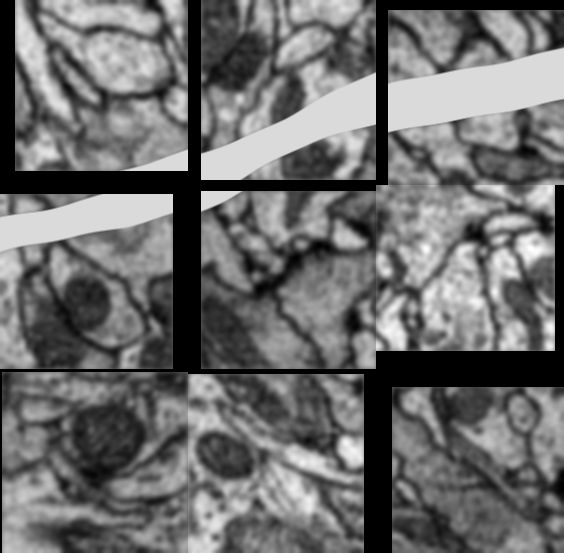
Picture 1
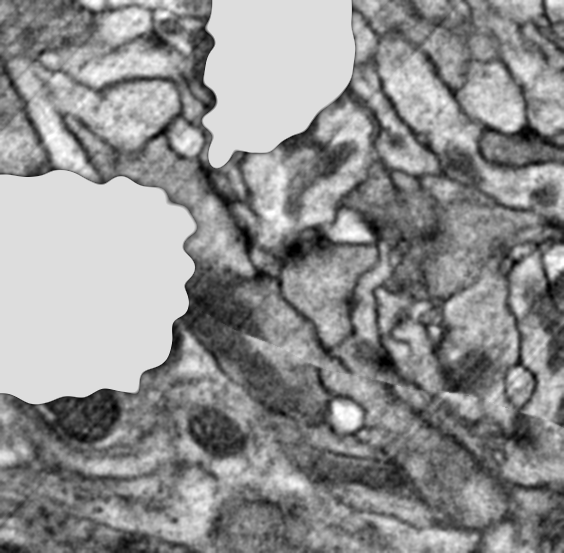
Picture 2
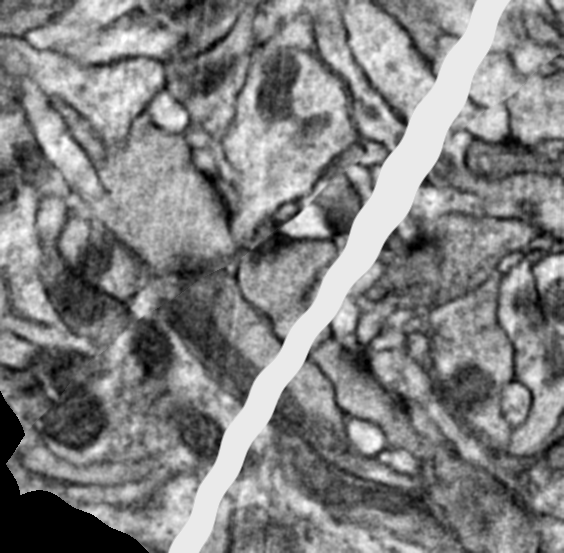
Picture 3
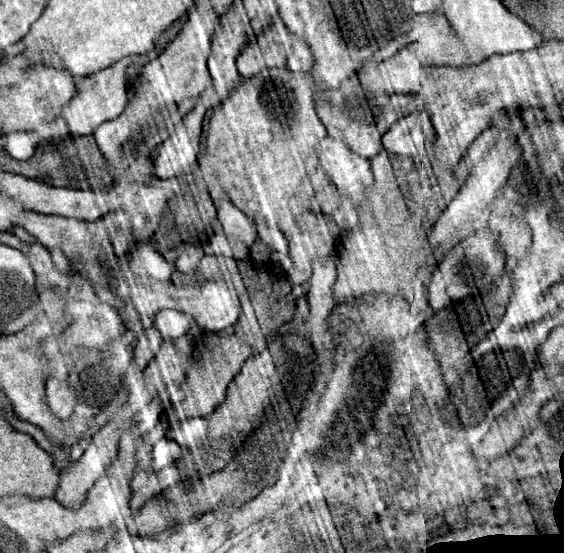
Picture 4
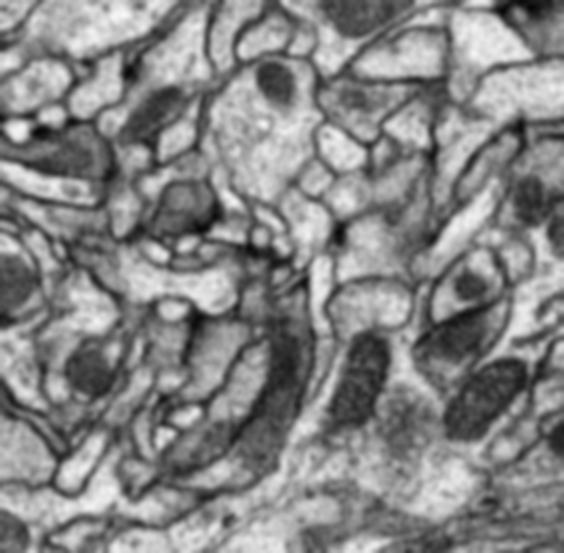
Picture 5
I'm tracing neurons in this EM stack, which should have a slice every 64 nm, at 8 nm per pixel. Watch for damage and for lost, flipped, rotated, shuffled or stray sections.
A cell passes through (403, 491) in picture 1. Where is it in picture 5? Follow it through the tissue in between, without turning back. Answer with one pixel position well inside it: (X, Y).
(164, 435)

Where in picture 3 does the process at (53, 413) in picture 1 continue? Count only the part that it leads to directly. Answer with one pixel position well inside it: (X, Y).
(15, 353)

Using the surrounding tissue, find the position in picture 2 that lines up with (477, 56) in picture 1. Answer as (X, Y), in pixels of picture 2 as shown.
(490, 80)

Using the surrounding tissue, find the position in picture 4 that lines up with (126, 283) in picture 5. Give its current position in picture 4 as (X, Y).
(127, 297)

